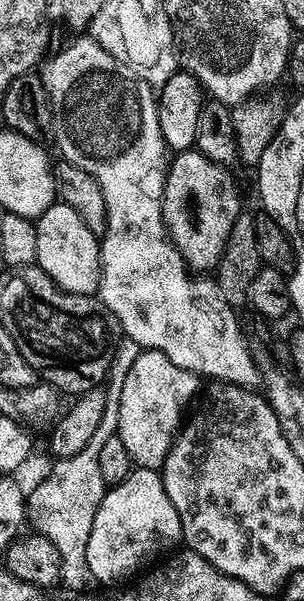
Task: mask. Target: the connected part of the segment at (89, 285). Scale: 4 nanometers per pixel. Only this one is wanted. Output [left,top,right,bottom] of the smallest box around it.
[35,202,100,296]

